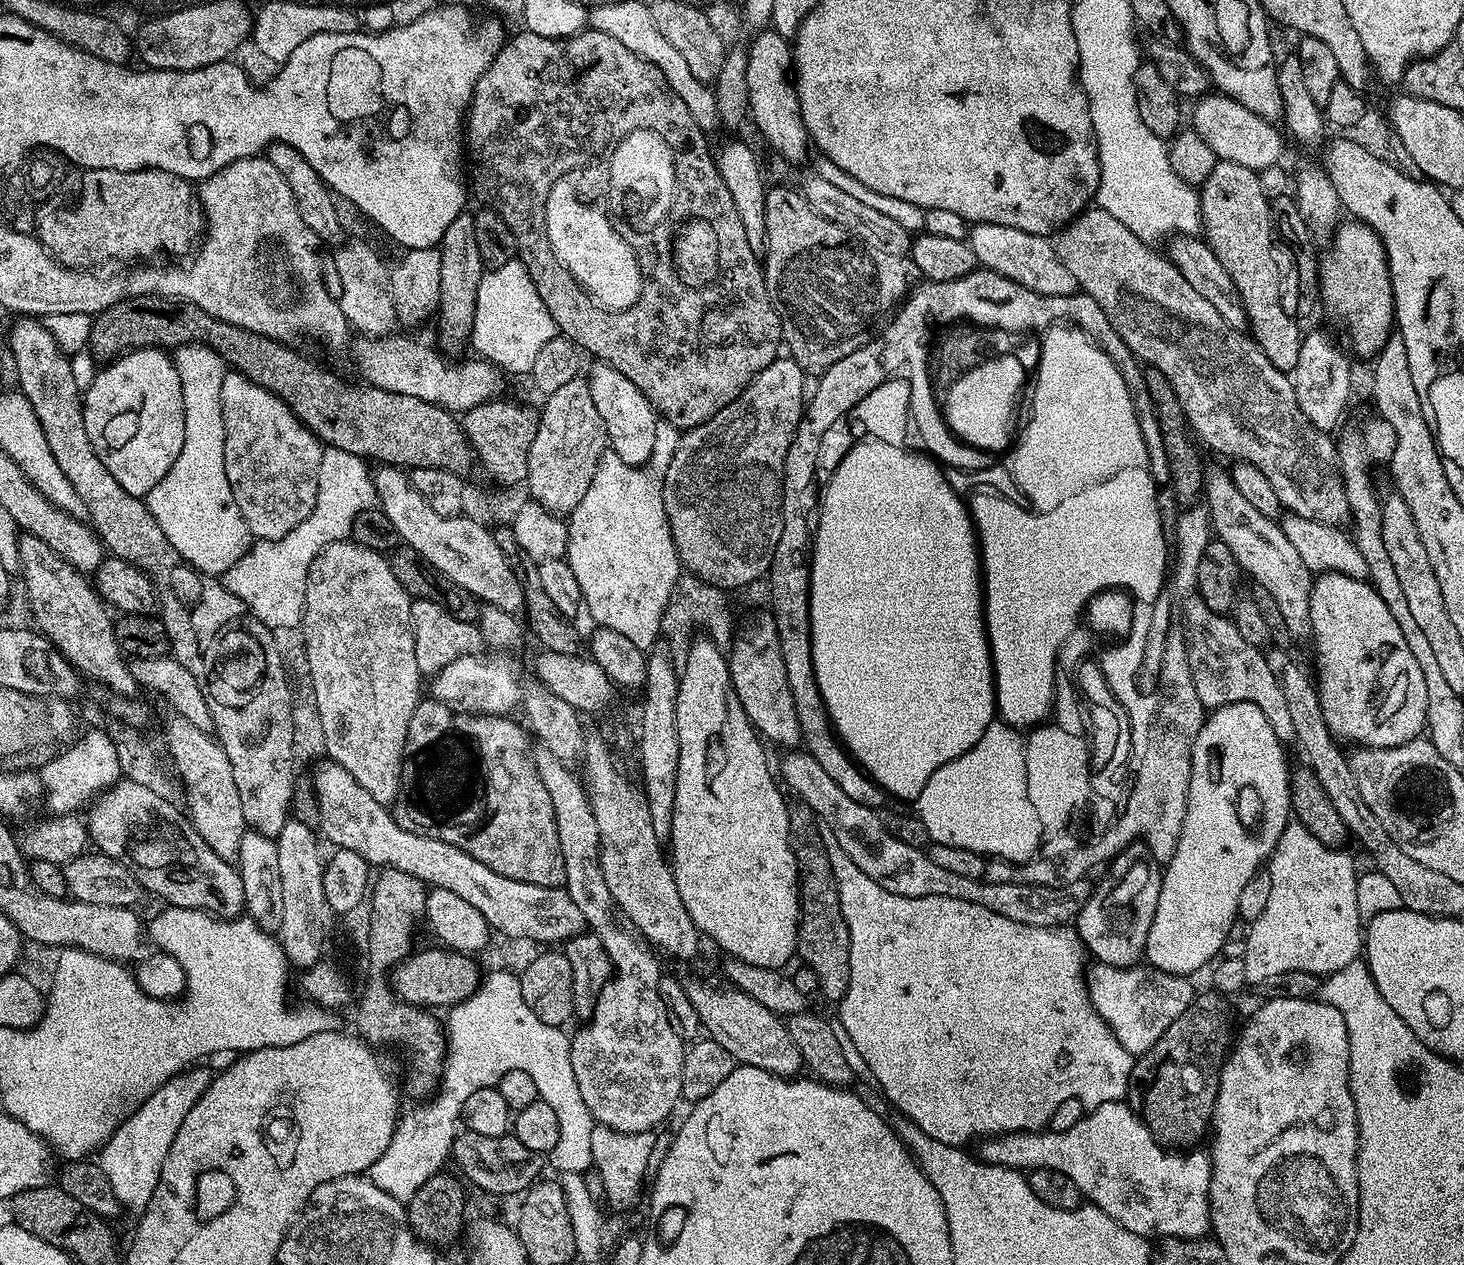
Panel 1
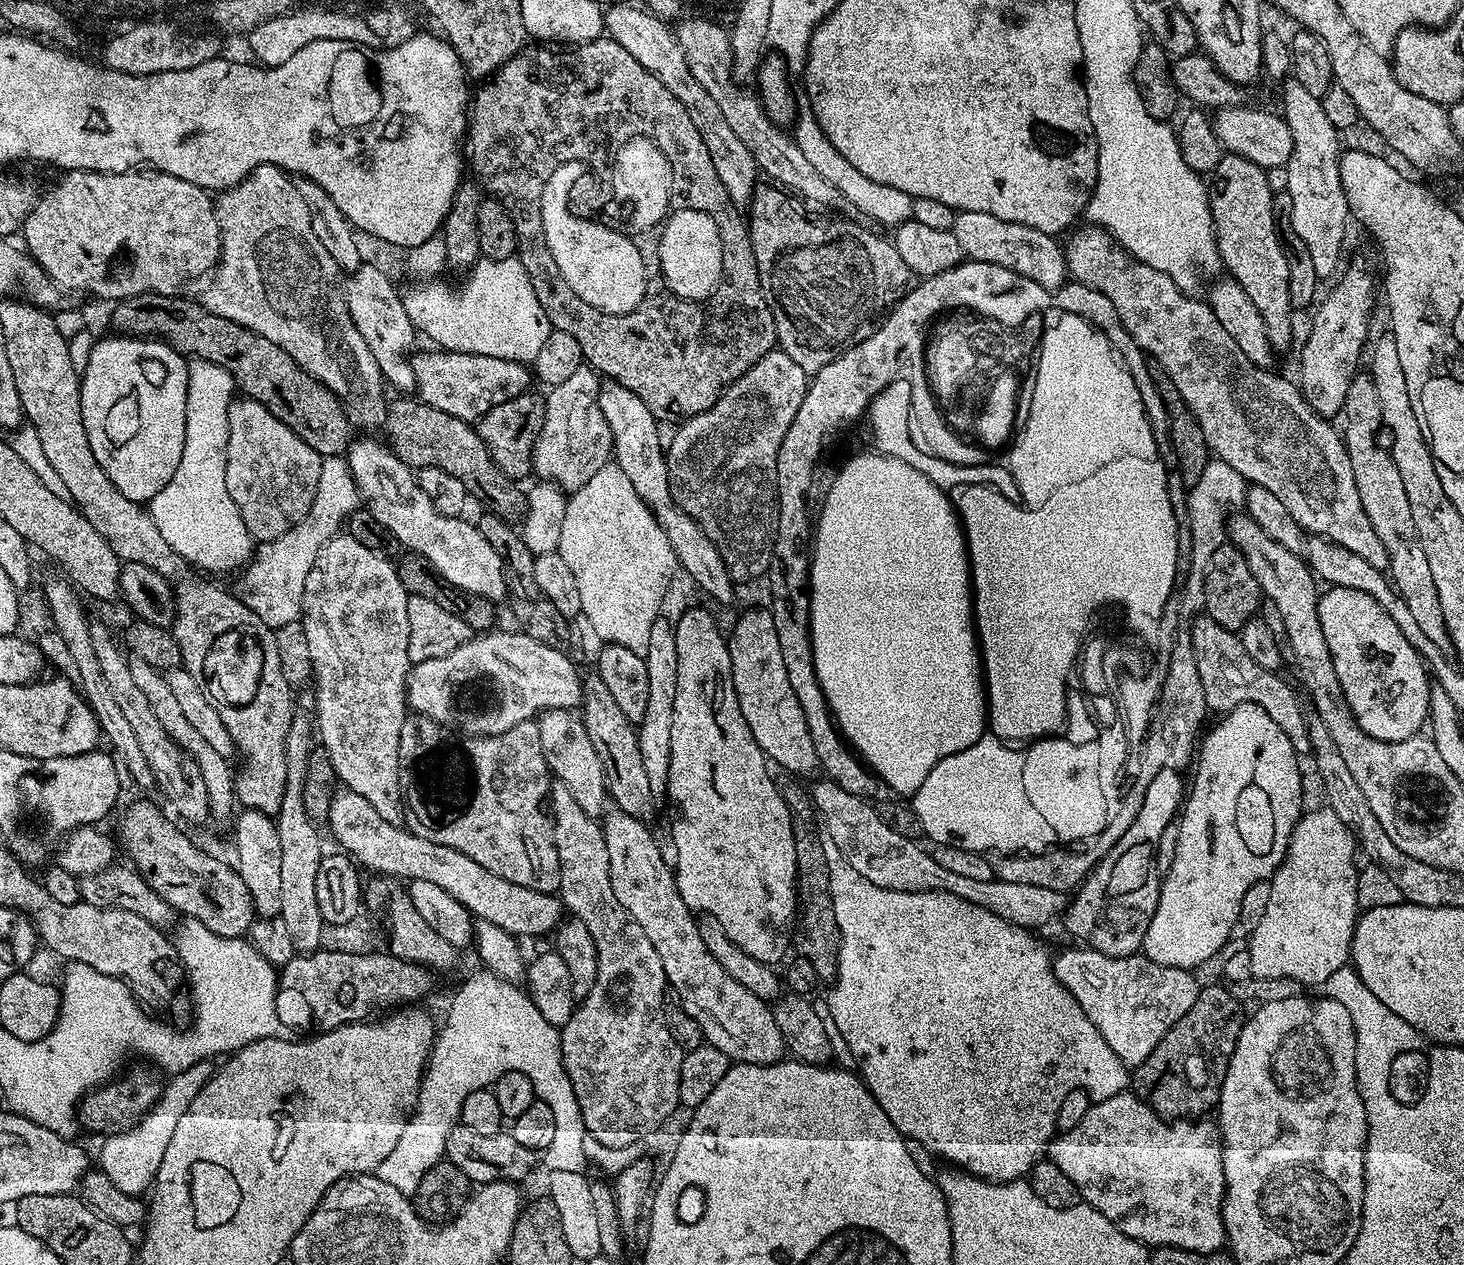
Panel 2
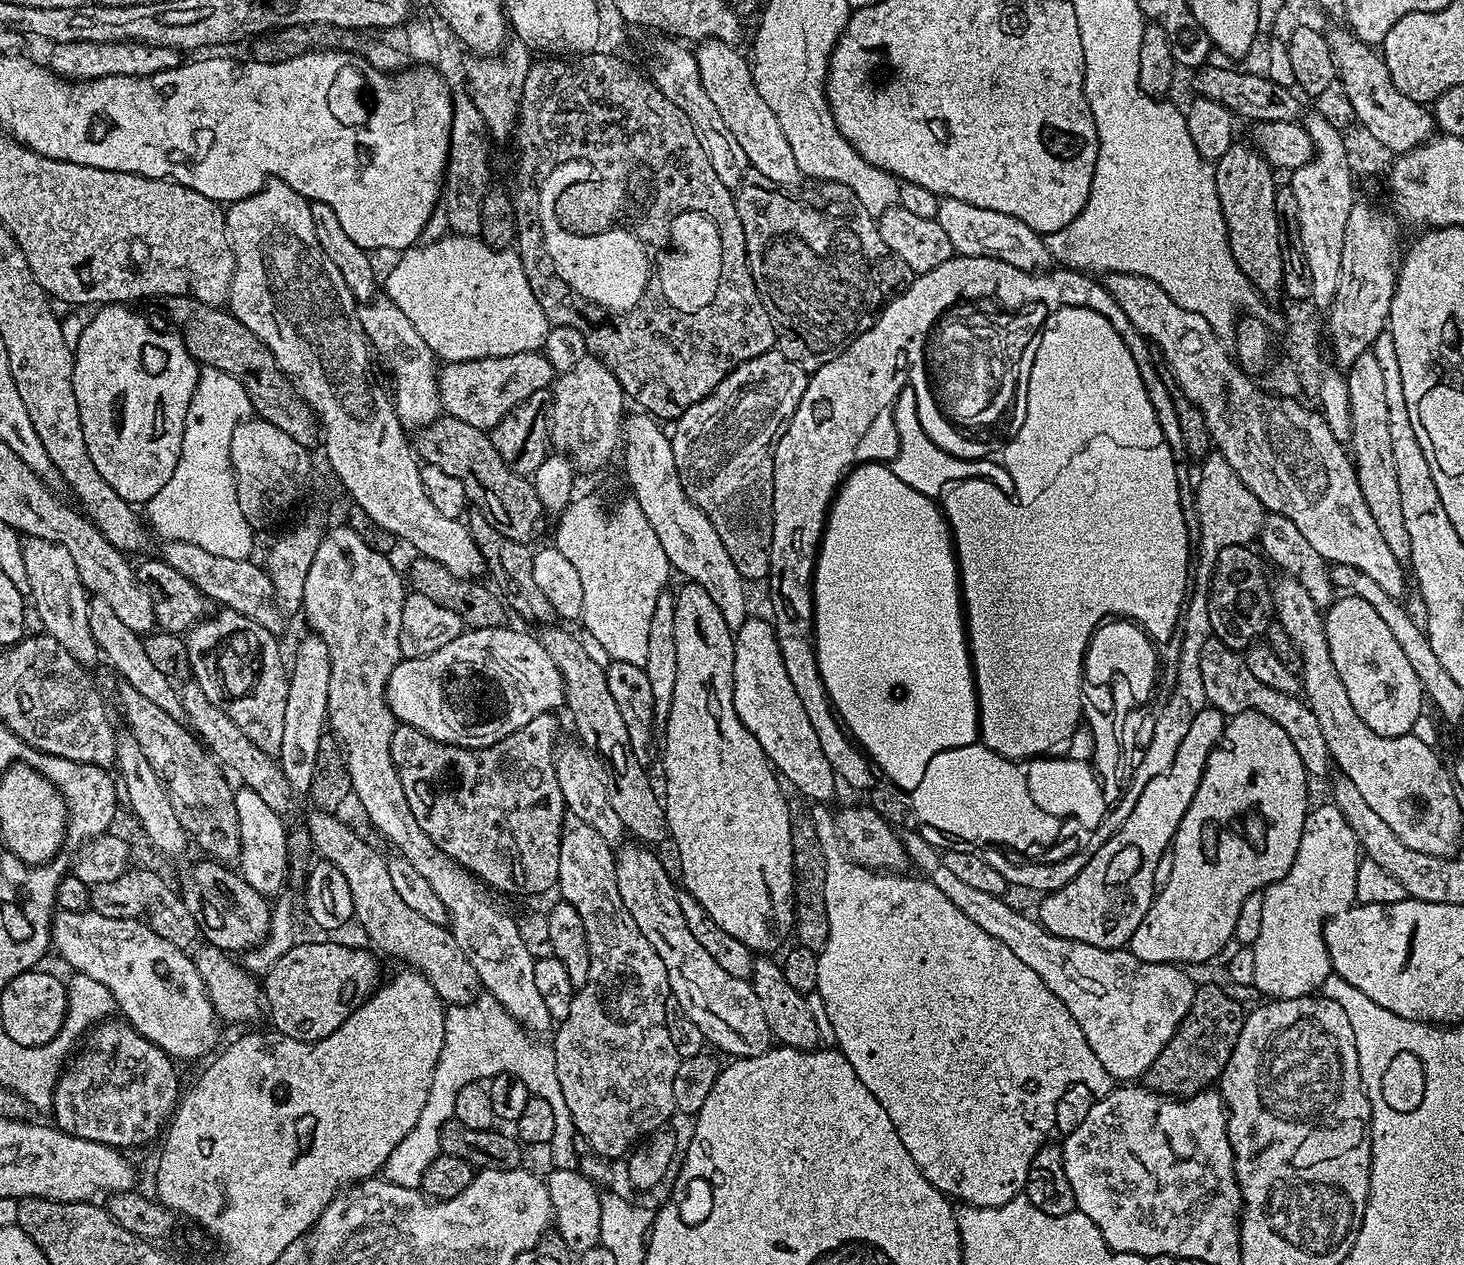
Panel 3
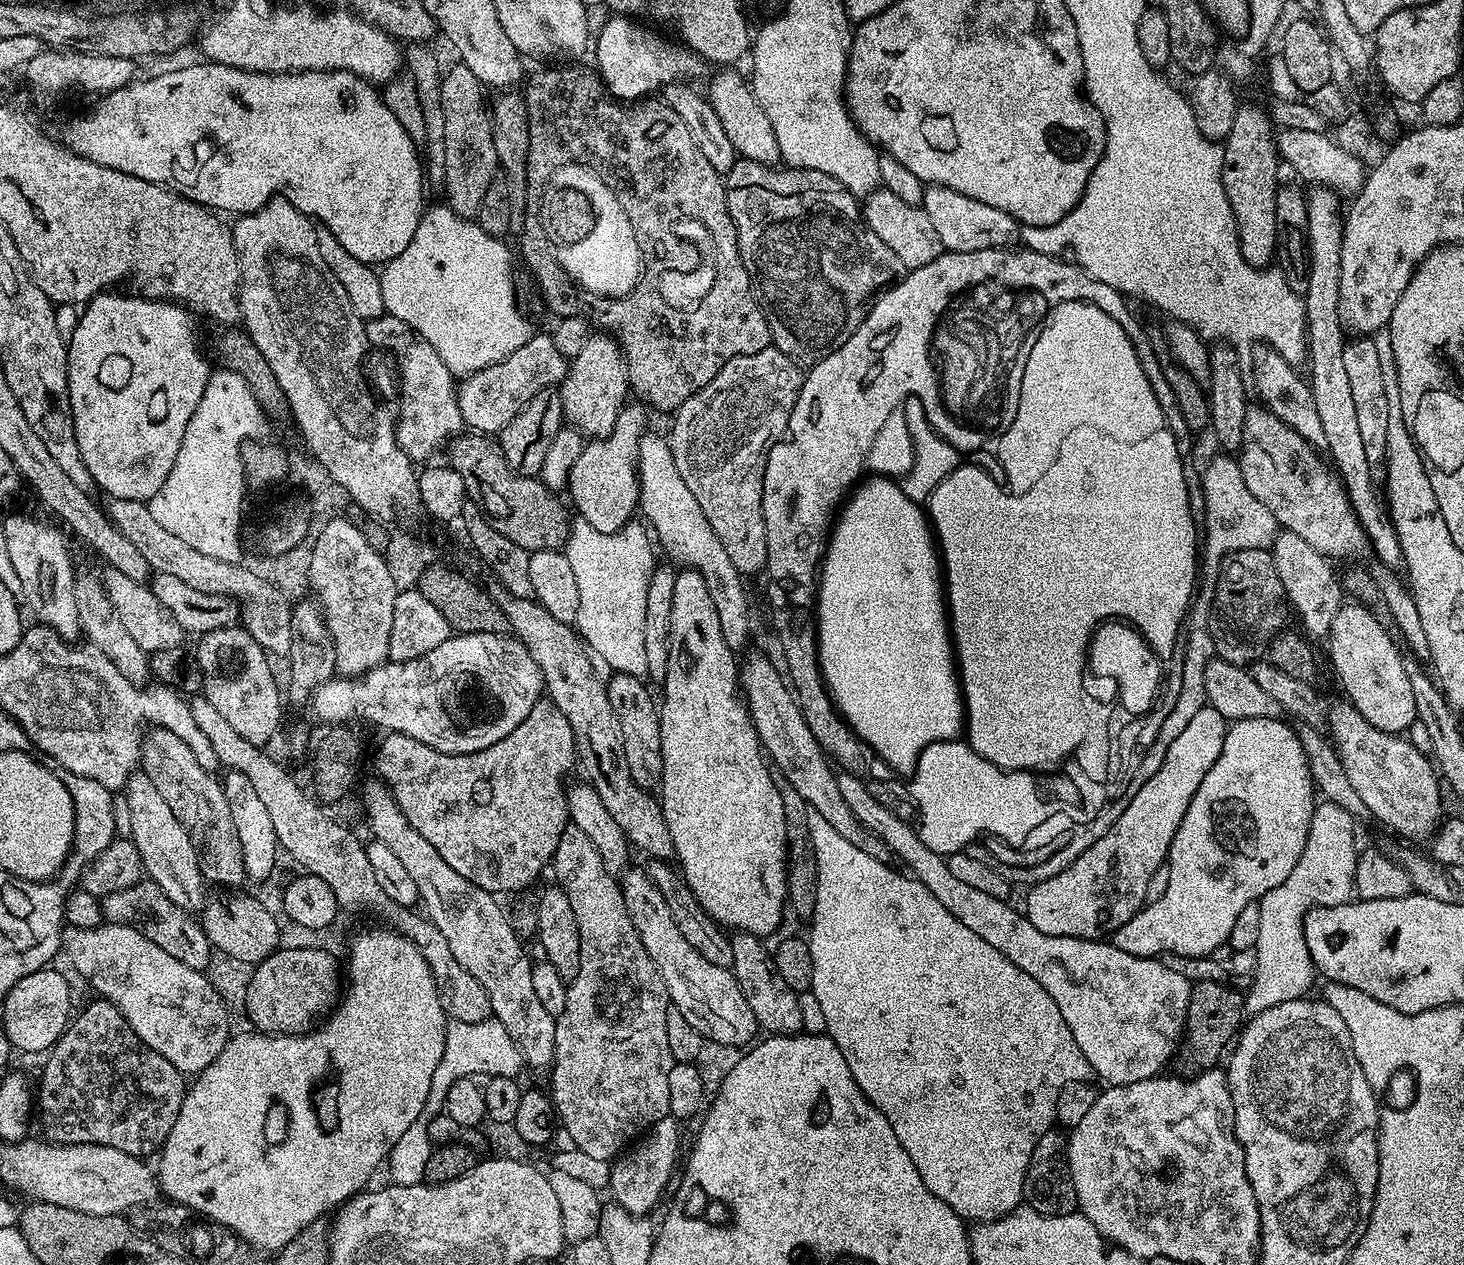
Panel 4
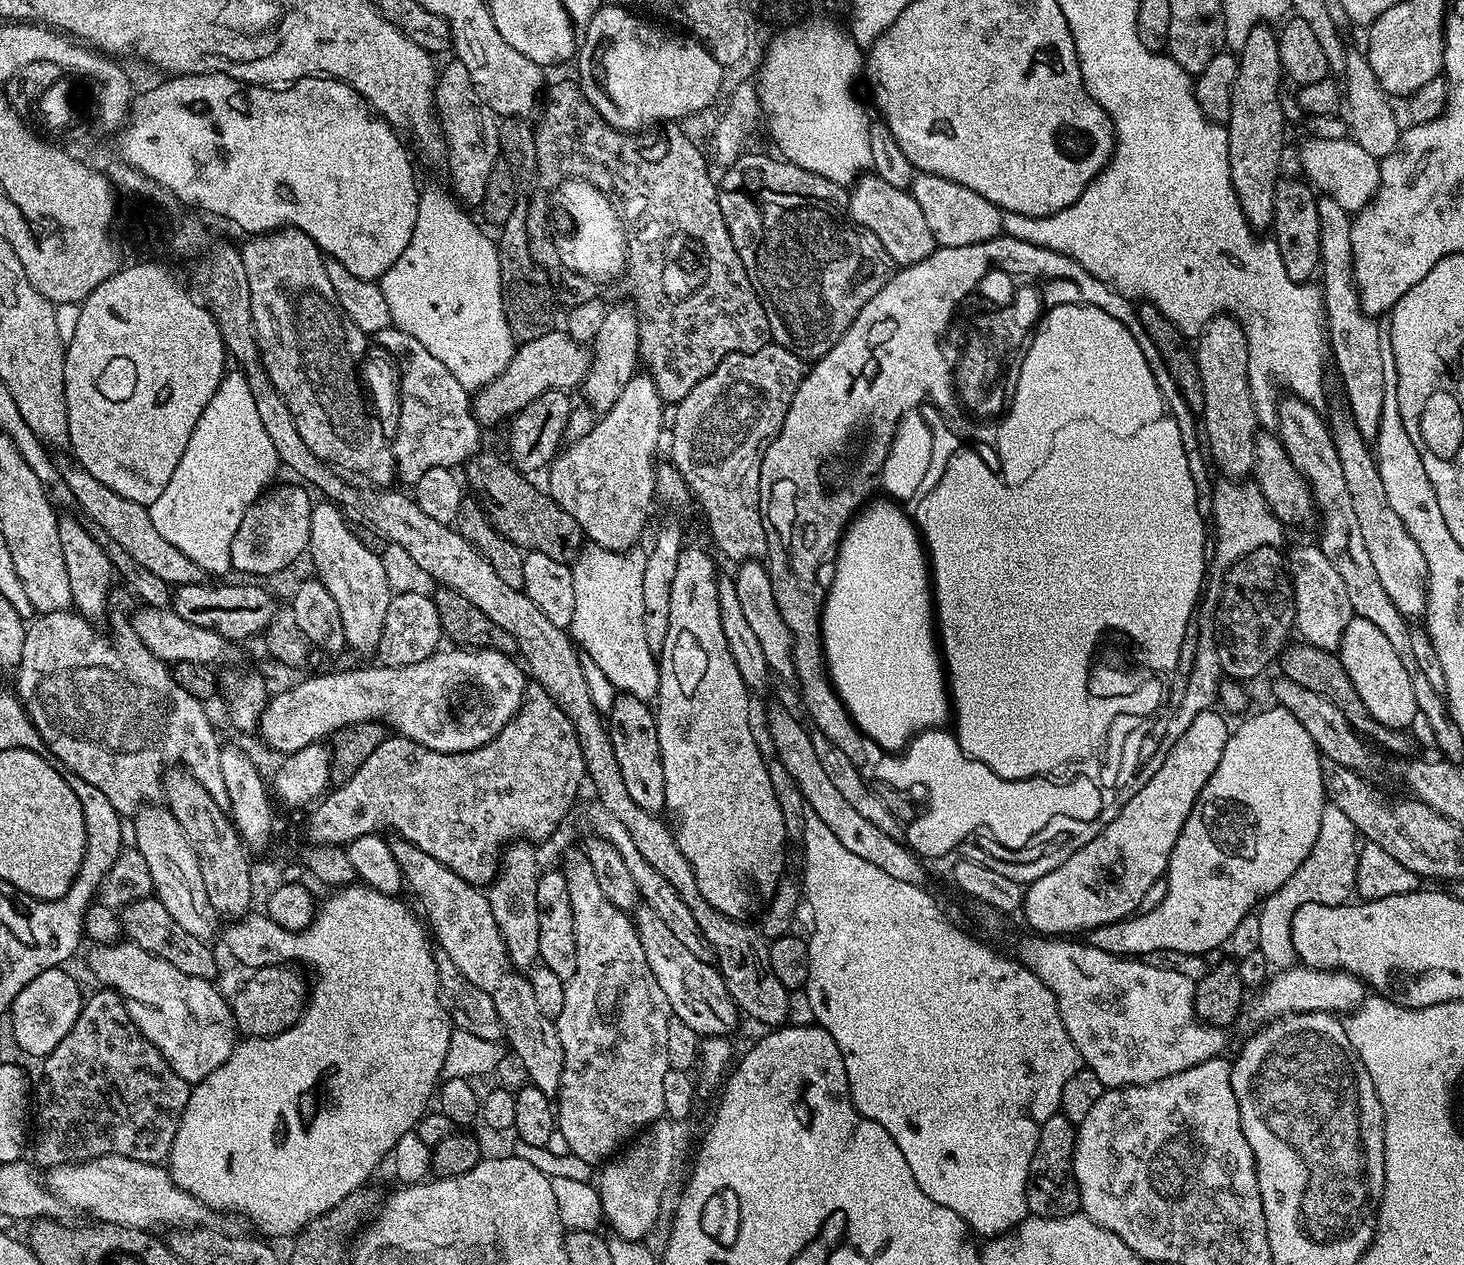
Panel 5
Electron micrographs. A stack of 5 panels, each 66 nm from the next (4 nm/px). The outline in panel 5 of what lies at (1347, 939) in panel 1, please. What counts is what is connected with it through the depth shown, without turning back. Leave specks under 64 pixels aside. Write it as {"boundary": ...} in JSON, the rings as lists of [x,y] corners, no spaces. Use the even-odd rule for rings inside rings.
{"boundary":[[[1325,803],[1322,810],[1322,826],[1318,826],[1318,839],[1314,842],[1314,850],[1310,850],[1310,854],[1306,854],[1306,862],[1302,862],[1302,866],[1298,866],[1298,870],[1294,870],[1294,874],[1290,874],[1290,878],[1286,878],[1286,882],[1282,882],[1282,886],[1278,886],[1278,890],[1274,890],[1274,894],[1270,894],[1264,903],[1259,905],[1258,915],[1262,926],[1260,951],[1265,955],[1269,969],[1288,970],[1297,963],[1296,951],[1290,938],[1290,926],[1298,906],[1306,902],[1342,904],[1353,895],[1356,886],[1356,867],[1361,849],[1361,845],[1356,844],[1356,840],[1358,841],[1358,833],[1354,822],[1350,822],[1350,818],[1346,818],[1346,814],[1338,810],[1338,806]]]}

